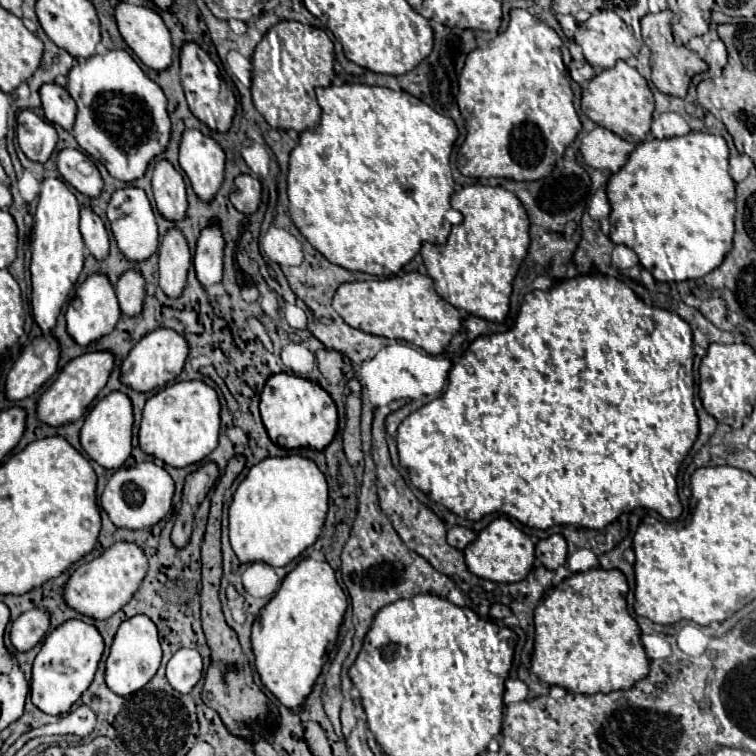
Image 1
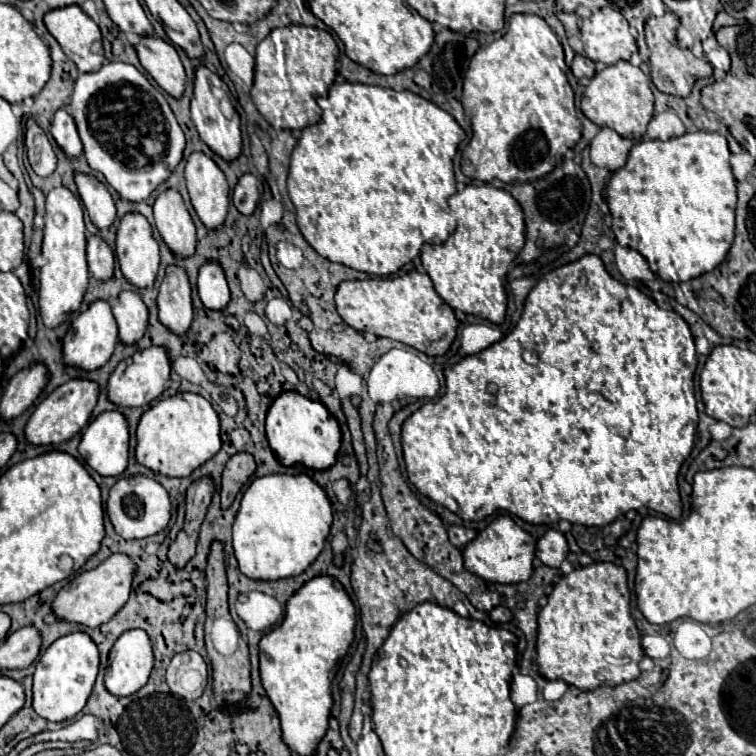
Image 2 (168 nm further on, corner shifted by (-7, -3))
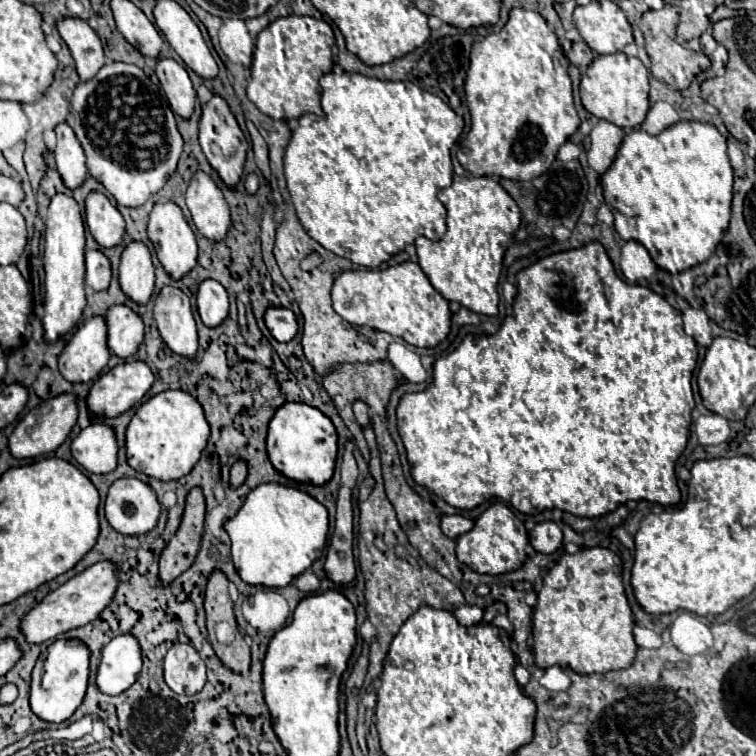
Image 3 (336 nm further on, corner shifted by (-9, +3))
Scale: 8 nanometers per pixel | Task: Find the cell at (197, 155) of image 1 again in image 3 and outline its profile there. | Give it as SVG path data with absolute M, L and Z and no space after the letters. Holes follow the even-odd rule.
M198 171L186 191L186 205L198 233L210 241L222 241L230 229L230 209L222 191L202 171Z

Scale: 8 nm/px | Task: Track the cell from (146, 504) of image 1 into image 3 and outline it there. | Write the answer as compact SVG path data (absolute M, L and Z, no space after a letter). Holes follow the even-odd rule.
M118 479L108 489L104 513L114 531L122 535L144 535L156 527L160 503L146 483Z

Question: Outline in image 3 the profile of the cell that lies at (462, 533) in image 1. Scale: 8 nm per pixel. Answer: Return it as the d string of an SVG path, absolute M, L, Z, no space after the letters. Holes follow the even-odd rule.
M442 515L442 533L446 533L450 539L460 537L462 533L472 529L472 521L462 515Z

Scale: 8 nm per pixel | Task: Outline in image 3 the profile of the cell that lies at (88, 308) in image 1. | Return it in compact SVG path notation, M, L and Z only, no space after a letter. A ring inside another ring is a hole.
M104 317L88 319L64 347L58 369L70 383L88 383L100 375L110 359Z

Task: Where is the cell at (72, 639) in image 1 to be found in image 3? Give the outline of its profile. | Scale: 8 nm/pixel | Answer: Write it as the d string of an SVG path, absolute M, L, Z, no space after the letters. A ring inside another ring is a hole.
M56 639L48 647L48 657L38 659L32 671L32 685L30 685L32 713L48 723L62 723L70 719L86 695L88 671L90 671L88 663L90 663L90 651L86 649L84 643L76 639Z

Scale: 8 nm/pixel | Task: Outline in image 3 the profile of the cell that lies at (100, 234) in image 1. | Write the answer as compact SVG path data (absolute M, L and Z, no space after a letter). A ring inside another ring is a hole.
M86 251L86 285L94 291L104 291L110 285L110 261L102 251Z

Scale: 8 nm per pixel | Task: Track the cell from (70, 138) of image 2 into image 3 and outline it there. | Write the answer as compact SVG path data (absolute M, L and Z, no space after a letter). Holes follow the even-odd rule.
M68 123L58 125L56 135L58 135L58 145L54 149L56 171L60 173L62 183L74 191L88 179L86 157L80 141L74 137L74 131L70 129Z

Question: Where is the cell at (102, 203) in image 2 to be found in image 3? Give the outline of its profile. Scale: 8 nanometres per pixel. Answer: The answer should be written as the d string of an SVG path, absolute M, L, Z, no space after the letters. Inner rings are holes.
M92 191L86 199L86 225L96 243L104 249L116 247L126 233L120 211L98 191Z

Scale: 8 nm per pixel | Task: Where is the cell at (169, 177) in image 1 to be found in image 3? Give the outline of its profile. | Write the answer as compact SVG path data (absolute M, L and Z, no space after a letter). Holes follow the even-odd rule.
M172 201L168 203L156 203L152 213L150 213L150 221L148 221L148 237L154 243L156 255L164 267L164 271L174 279L182 279L186 273L190 273L196 265L196 255L198 255L198 245L196 245L196 237L190 229L190 225L186 223L180 207Z

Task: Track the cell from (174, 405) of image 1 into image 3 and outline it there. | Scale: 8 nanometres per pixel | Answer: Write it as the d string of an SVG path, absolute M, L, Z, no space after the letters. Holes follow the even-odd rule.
M162 391L144 401L126 427L126 461L148 477L176 481L192 471L210 437L210 425L204 419L202 405L186 391Z

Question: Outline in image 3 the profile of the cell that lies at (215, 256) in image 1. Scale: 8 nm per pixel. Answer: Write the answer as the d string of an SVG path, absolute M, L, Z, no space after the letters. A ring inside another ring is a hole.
M202 281L196 297L196 307L200 319L206 327L218 327L228 315L228 293L218 281Z

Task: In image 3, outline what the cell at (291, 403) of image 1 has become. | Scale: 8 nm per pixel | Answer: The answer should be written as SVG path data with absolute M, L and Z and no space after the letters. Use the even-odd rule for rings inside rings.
M306 403L282 405L270 421L268 457L278 473L296 483L324 485L332 479L338 451L338 435L332 421Z

